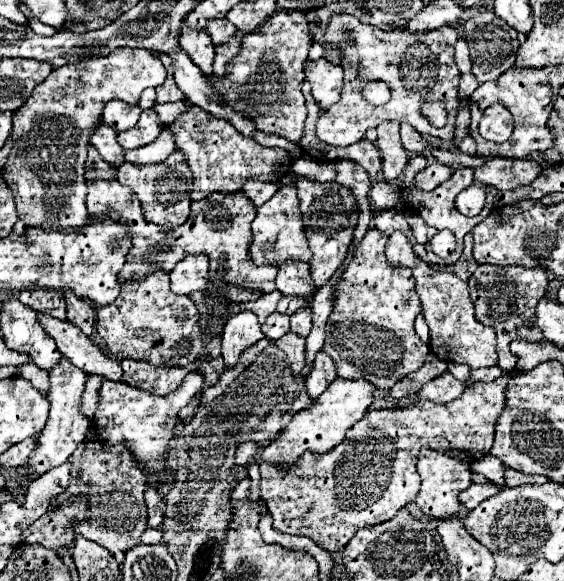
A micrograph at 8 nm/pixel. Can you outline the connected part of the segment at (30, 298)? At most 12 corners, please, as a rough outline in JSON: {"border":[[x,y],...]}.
{"border":[[24,290],[20,302],[40,314],[66,320],[66,302],[56,290]]}

